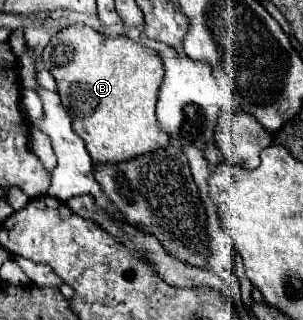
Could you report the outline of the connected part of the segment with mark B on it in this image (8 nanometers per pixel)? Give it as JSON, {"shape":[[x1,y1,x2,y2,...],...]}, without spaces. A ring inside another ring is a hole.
{"shape":[[70,26,58,32,50,44,42,52,42,60,46,70,56,80,56,92,60,96,62,106,72,116,72,128,78,136,82,136,86,150,92,158,92,164,120,164,132,160,142,154,150,154,168,144,168,136,156,128,156,102,158,90,164,80,164,68,156,52,146,50,144,46,128,40,126,36,110,38,88,26],[132,88,152,88,152,96,146,92,138,92]]}

